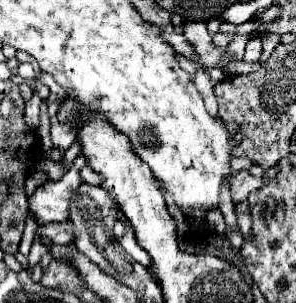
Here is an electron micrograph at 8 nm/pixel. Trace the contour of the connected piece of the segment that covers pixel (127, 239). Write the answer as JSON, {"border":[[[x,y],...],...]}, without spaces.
{"border":[[[121,212],[121,220],[125,223],[126,227],[125,235],[120,239],[120,243],[123,246],[123,249],[136,262],[139,262],[141,265],[143,265],[148,270],[148,272],[152,273],[151,259],[147,254],[147,252],[144,251],[140,246],[138,246],[135,240],[134,231],[122,212]]]}

